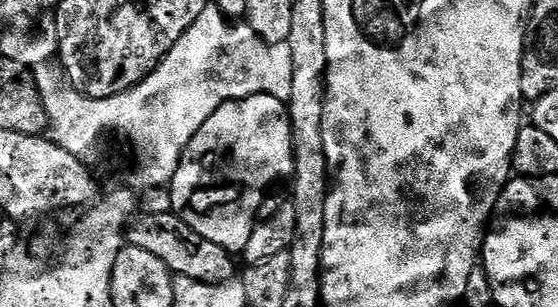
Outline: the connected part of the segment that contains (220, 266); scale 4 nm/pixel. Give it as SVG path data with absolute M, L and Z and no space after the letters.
M139 212L126 226L125 244L156 255L156 259L160 259L160 263L164 263L164 267L168 267L175 277L187 277L213 285L235 280L240 269L240 265L234 262L237 261L235 254L220 247L220 243L212 243L212 239L204 239L200 231L192 231L192 227L188 227L188 223L184 223L177 213L165 212Z

